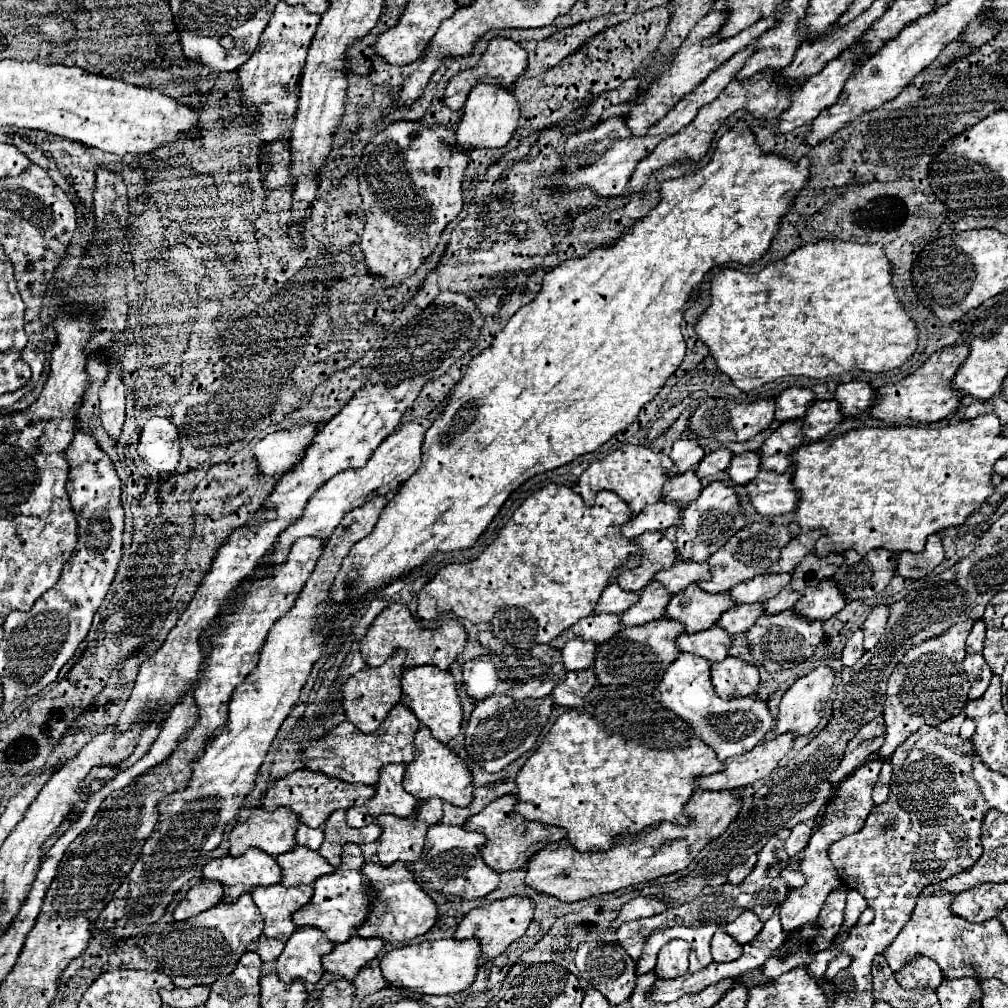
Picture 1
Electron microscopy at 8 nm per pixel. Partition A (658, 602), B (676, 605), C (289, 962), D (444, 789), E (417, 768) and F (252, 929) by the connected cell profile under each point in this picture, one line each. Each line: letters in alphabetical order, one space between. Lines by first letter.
A
B
C
D E
F

